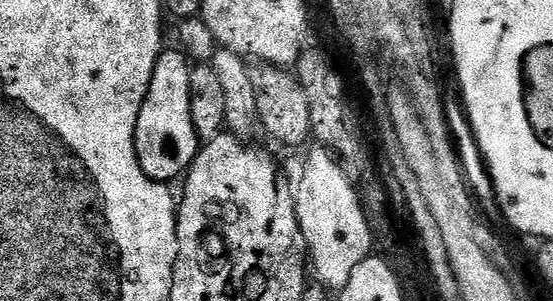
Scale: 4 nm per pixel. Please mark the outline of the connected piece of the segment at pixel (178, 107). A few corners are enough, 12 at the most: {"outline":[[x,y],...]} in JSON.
{"outline":[[164,50],[139,115],[139,164],[180,179],[201,151],[192,65]]}

